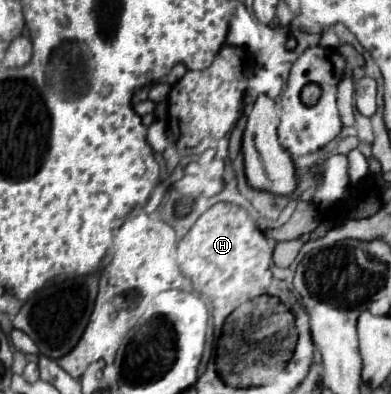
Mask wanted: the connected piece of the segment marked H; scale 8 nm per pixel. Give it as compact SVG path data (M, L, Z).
M218 203L212 209L208 209L196 225L186 233L180 247L180 257L184 257L180 269L182 275L192 281L192 289L198 291L204 297L210 297L214 303L214 319L226 319L238 305L244 301L250 301L254 297L266 295L272 287L272 273L270 273L270 261L272 261L272 249L268 245L266 235L258 229L252 215L232 203Z

